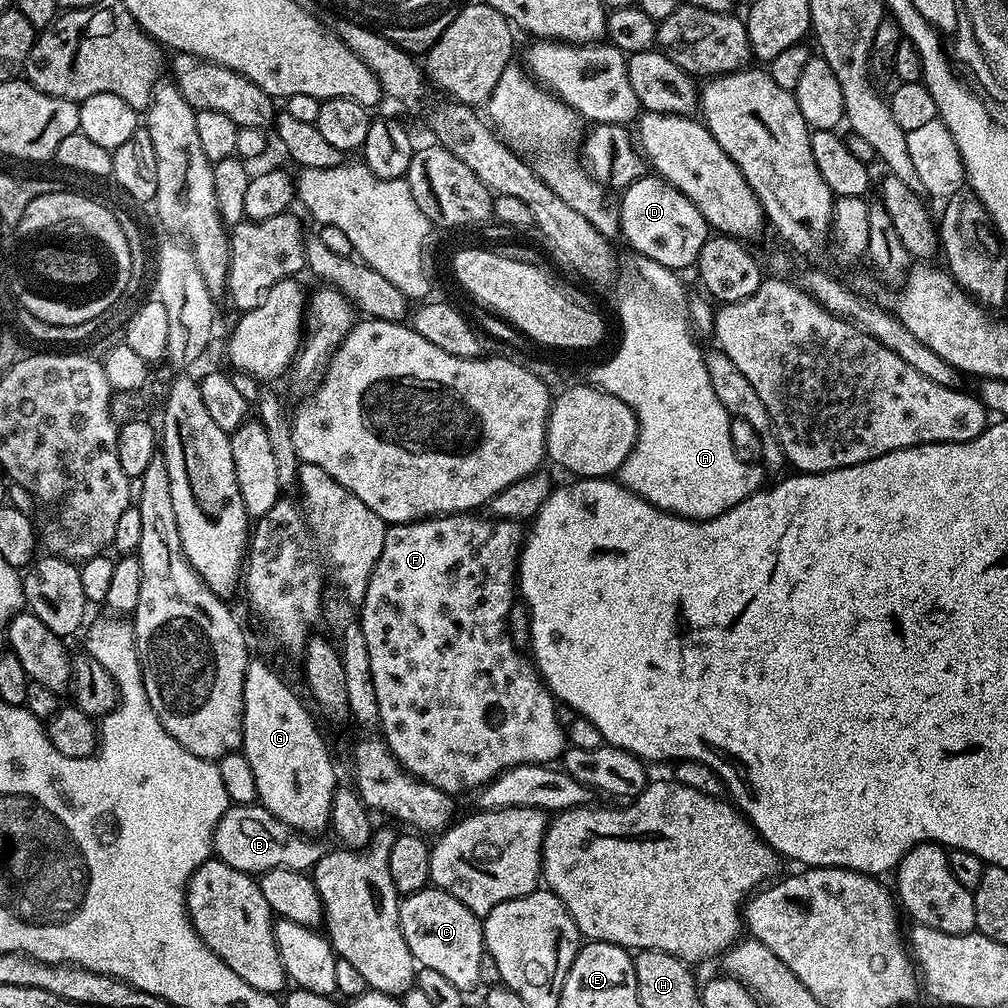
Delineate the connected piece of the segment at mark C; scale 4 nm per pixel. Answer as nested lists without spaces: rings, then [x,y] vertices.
[[[429,886],[409,892],[400,902],[400,929],[410,954],[420,968],[429,968],[442,974],[454,986],[471,990],[480,984],[478,966],[484,951],[484,926],[481,917],[458,902],[451,892]]]

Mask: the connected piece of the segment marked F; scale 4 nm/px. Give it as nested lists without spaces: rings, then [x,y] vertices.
[[[449,514],[447,516],[429,516],[427,520],[412,520],[408,524],[394,524],[388,528],[386,538],[382,542],[382,554],[378,558],[378,562],[374,566],[374,574],[370,574],[370,582],[366,586],[366,594],[364,595],[363,604],[358,608],[358,619],[361,626],[362,634],[366,638],[367,653],[370,656],[370,671],[373,674],[374,689],[378,700],[378,714],[380,715],[379,731],[382,733],[382,739],[391,750],[392,756],[401,769],[407,772],[409,776],[421,780],[423,784],[434,786],[438,790],[449,794],[457,794],[456,792],[471,793],[477,788],[481,788],[483,784],[489,784],[500,772],[505,772],[508,768],[514,766],[522,766],[523,764],[547,764],[559,761],[563,757],[566,741],[564,741],[564,728],[560,725],[560,716],[556,713],[558,709],[558,701],[552,695],[552,691],[544,684],[539,672],[536,671],[536,665],[527,655],[524,656],[520,652],[516,652],[516,648],[512,645],[512,636],[508,633],[508,615],[512,612],[512,599],[515,601],[518,596],[518,565],[520,562],[520,550],[522,547],[522,528],[517,521],[514,520],[493,520],[485,518],[480,514]]]

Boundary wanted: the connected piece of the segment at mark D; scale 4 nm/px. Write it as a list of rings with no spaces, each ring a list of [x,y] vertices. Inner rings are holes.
[[[645,174],[642,178],[638,178],[638,182],[623,189],[619,196],[620,236],[637,252],[637,257],[653,260],[673,270],[691,269],[695,265],[702,246],[708,241],[710,229],[708,223],[702,218],[698,206],[694,206],[694,202],[690,202],[686,194],[679,192],[674,185],[667,184],[661,176]]]

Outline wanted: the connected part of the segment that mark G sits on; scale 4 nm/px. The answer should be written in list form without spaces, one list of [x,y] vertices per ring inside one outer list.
[[[249,659],[244,679],[244,742],[242,751],[254,769],[254,782],[258,782],[257,801],[264,805],[274,818],[286,822],[290,827],[305,834],[320,834],[329,827],[330,802],[338,787],[336,768],[328,753],[328,744],[320,733],[318,725],[312,721],[310,713],[304,709],[296,692],[264,660]]]

